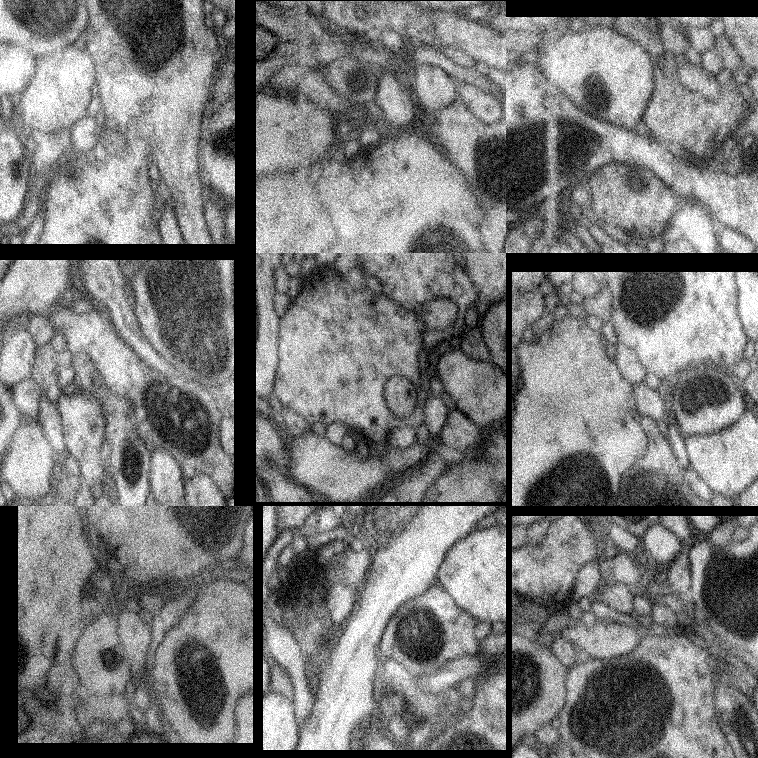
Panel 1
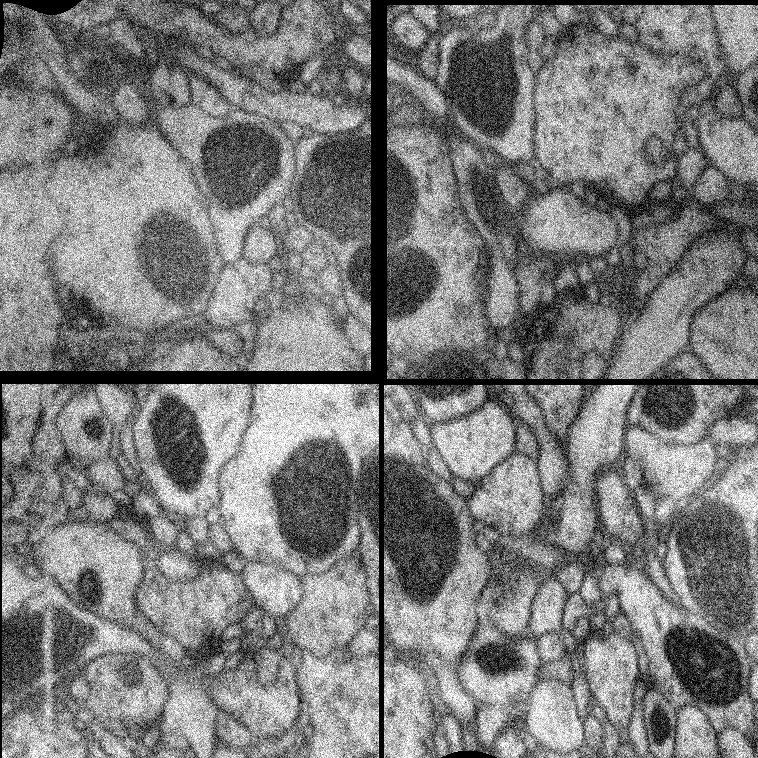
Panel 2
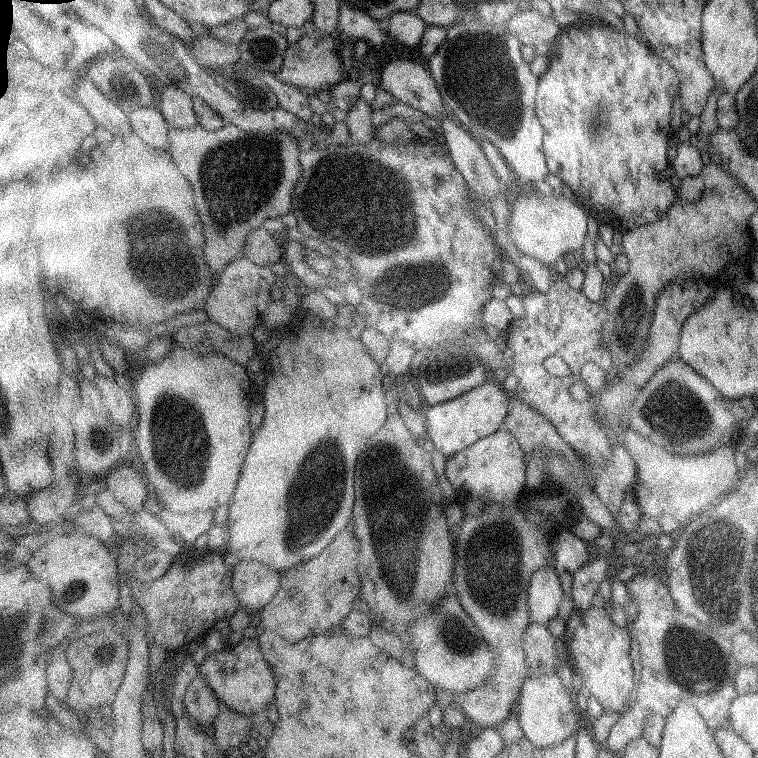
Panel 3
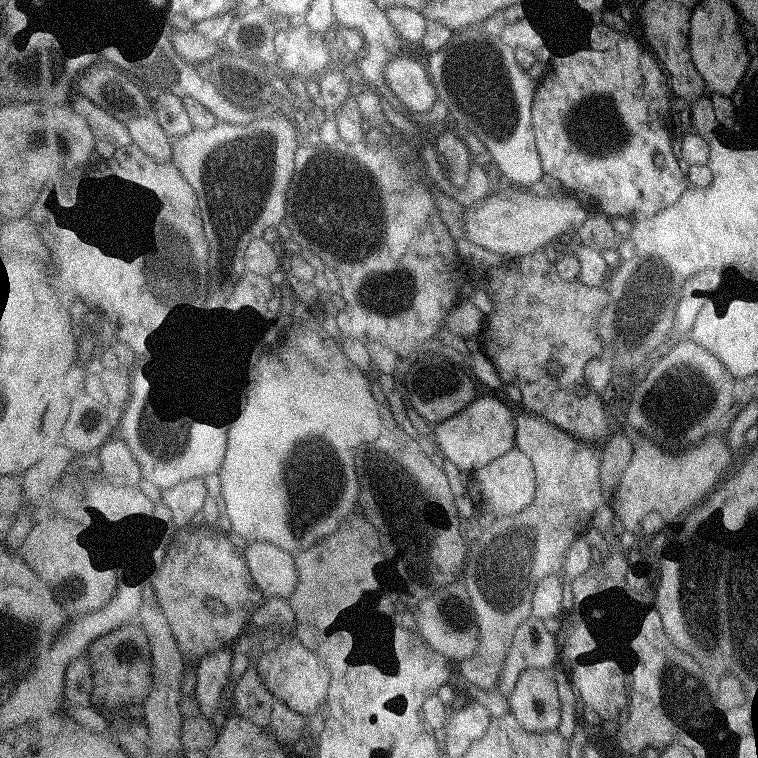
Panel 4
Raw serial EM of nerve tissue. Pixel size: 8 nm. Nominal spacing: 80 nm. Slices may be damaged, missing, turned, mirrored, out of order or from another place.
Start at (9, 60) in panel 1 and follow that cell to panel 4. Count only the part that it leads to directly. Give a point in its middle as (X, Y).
(275, 569)

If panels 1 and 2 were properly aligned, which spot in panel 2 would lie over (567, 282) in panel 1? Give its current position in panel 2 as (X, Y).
(299, 255)

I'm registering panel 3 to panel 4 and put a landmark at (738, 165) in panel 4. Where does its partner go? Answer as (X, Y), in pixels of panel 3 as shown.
(728, 175)

